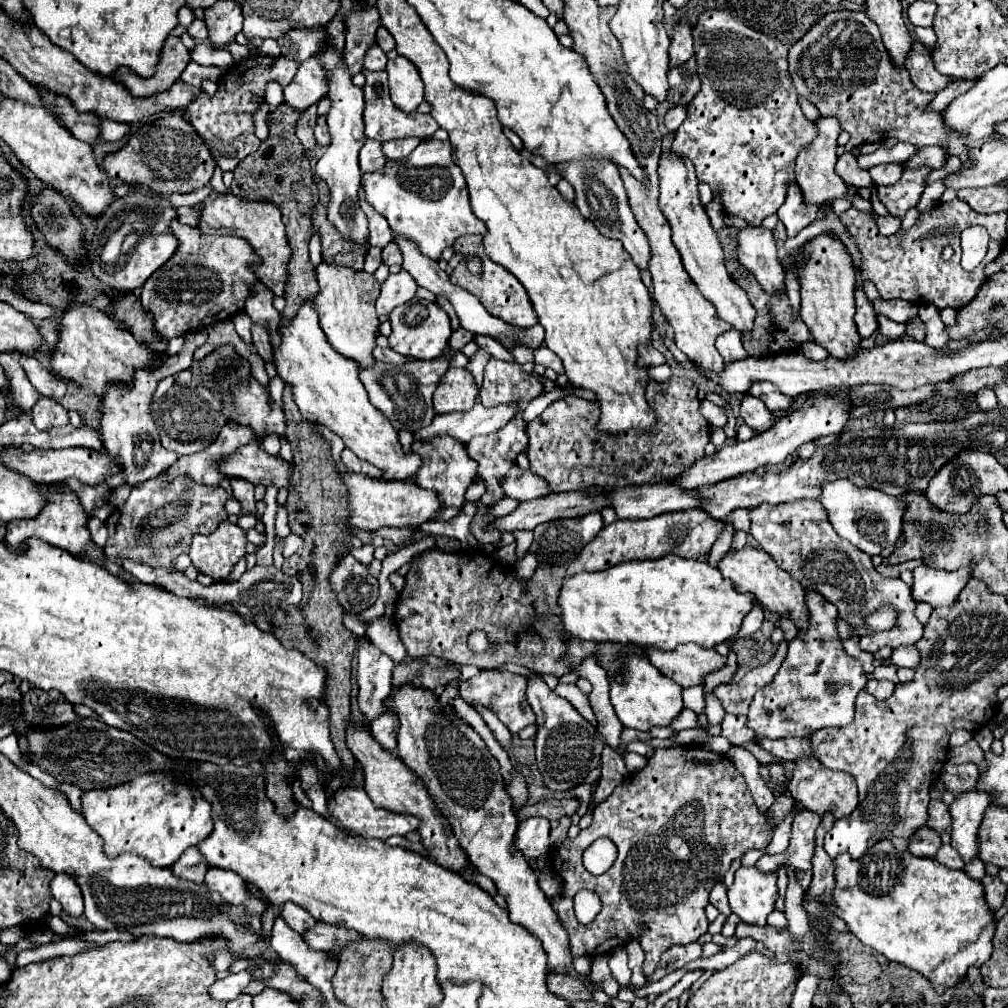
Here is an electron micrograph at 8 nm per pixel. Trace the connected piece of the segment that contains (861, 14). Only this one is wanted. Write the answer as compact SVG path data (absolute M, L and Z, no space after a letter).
M829 11L823 15L821 21L817 21L791 49L789 49L789 73L793 79L793 85L799 95L807 97L821 115L833 115L839 119L839 125L843 131L851 135L851 141L845 145L847 151L851 151L857 145L873 143L873 141L885 141L887 137L895 137L899 141L913 143L915 147L925 145L943 145L947 147L949 155L957 155L965 167L969 167L969 153L967 145L961 139L961 135L955 135L943 121L941 113L927 111L927 105L935 97L935 93L923 93L919 91L913 81L909 79L909 71L897 69L895 63L889 59L889 53L885 51L885 45L881 41L877 25L867 17L865 11Z

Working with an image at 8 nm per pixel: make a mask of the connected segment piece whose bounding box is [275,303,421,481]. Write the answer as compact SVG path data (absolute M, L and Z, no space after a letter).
M303 303L295 319L289 321L287 327L279 329L279 335L281 345L275 349L275 367L285 385L291 385L293 399L303 419L331 429L359 459L379 467L383 471L383 479L415 479L421 467L421 457L401 449L397 429L371 405L367 391L359 381L357 363L337 353L327 341L313 303Z

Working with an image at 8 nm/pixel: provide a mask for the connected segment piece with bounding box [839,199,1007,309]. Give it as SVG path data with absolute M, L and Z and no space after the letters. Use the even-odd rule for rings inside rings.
M953 199L951 203L939 203L935 205L931 211L921 213L921 217L915 221L915 225L907 231L899 231L895 235L881 235L877 229L877 223L871 215L851 207L845 213L839 215L843 225L851 231L851 235L857 241L859 251L863 253L863 265L861 265L861 277L863 279L871 279L877 287L877 291L881 291L881 297L885 301L889 299L905 299L909 303L929 303L935 305L937 309L961 309L965 307L965 303L969 303L981 283L985 281L983 277L983 269L987 263L991 263L993 259L999 257L1005 239L1007 239L1007 231L1005 231L1005 221L1007 221L1007 213L993 213L993 215L981 215L975 213L965 201L961 199ZM973 225L983 225L989 231L989 253L985 255L983 263L979 267L975 267L973 271L965 271L959 265L961 259L961 247L959 247L959 235L965 227L973 227ZM951 245L953 247L953 259L943 261L941 251Z

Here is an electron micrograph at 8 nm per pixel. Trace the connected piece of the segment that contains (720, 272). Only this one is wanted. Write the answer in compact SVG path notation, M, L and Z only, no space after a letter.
M663 151L657 173L659 173L659 181L661 181L659 183L659 189L661 189L659 207L661 207L663 215L669 219L669 225L673 229L673 245L681 253L685 271L691 275L691 279L695 281L695 285L699 287L703 297L715 305L717 315L723 321L731 323L741 333L749 331L749 327L753 327L755 311L753 311L753 305L749 303L749 297L745 293L741 293L741 289L733 283L733 279L729 277L729 273L725 269L721 243L717 239L715 229L709 223L705 207L699 201L697 177L695 177L693 163L687 157L681 157L673 151Z

